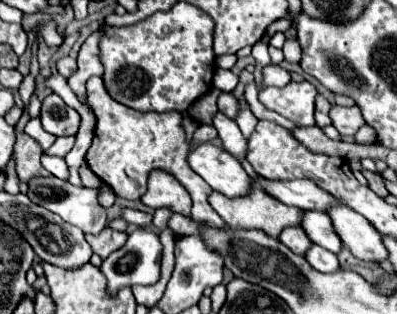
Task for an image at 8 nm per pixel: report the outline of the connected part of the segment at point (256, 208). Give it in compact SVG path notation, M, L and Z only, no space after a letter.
M251 187L251 191L243 197L235 197L229 199L217 191L213 191L209 197L209 205L215 209L215 213L229 225L229 227L239 227L239 229L261 229L265 231L269 237L277 237L281 233L283 227L291 227L291 225L299 225L301 221L301 209L297 207L289 207L273 197L269 197L265 191L261 191L259 187Z

